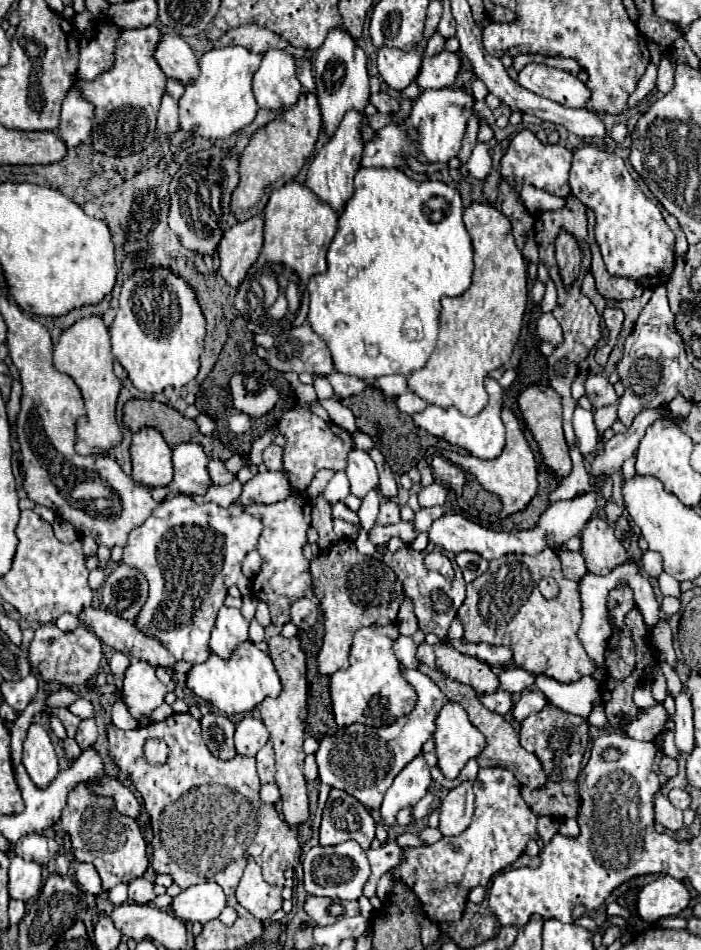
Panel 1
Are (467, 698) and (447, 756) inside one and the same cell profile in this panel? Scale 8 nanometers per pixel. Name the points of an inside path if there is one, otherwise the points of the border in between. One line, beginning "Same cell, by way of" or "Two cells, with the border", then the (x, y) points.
Two cells, with the border (447, 701), (460, 704), (468, 713), (470, 722), (486, 737), (486, 748), (476, 758)

